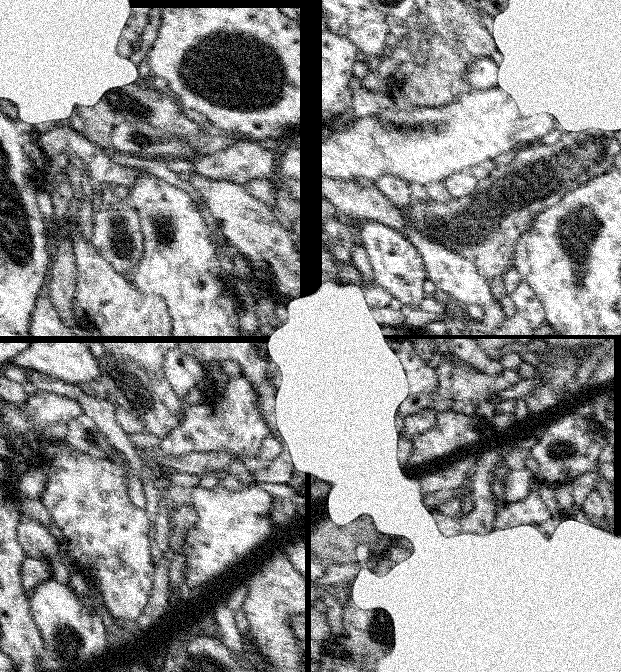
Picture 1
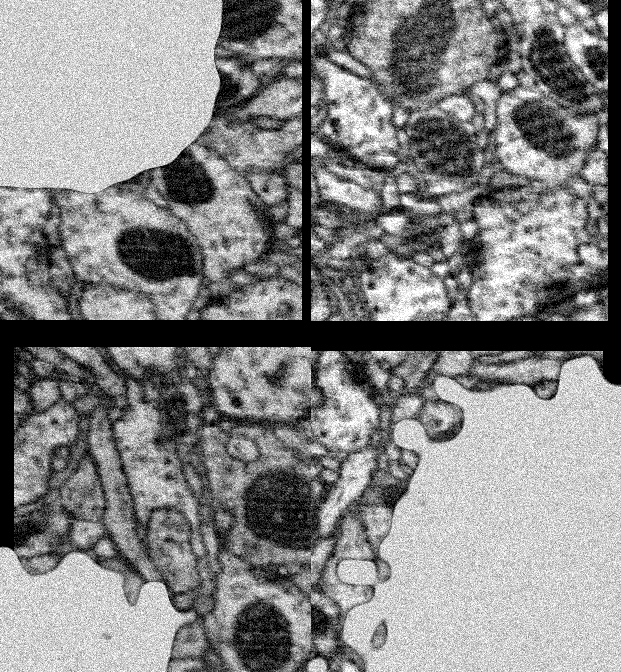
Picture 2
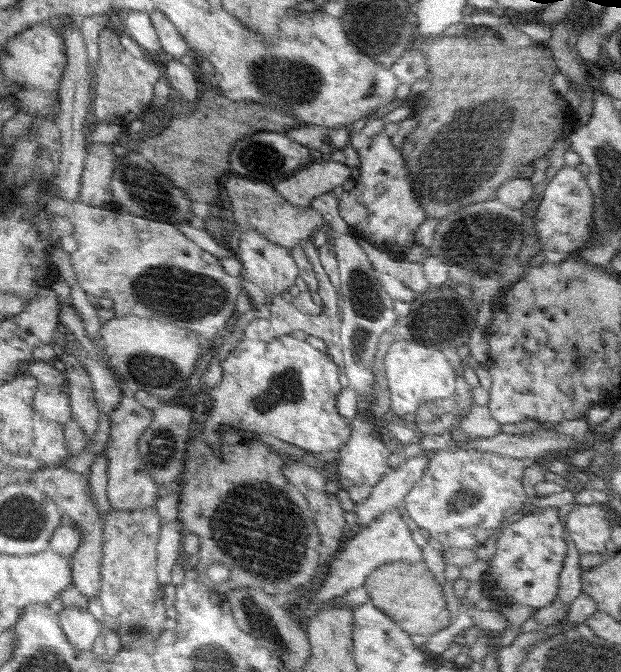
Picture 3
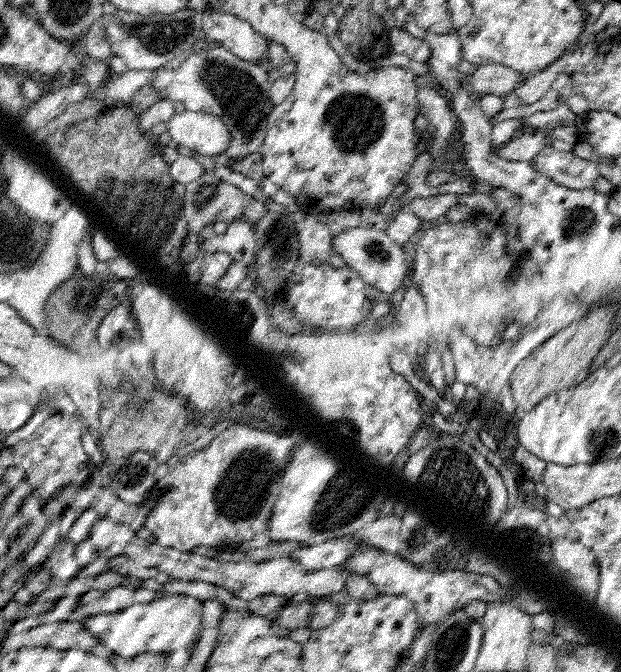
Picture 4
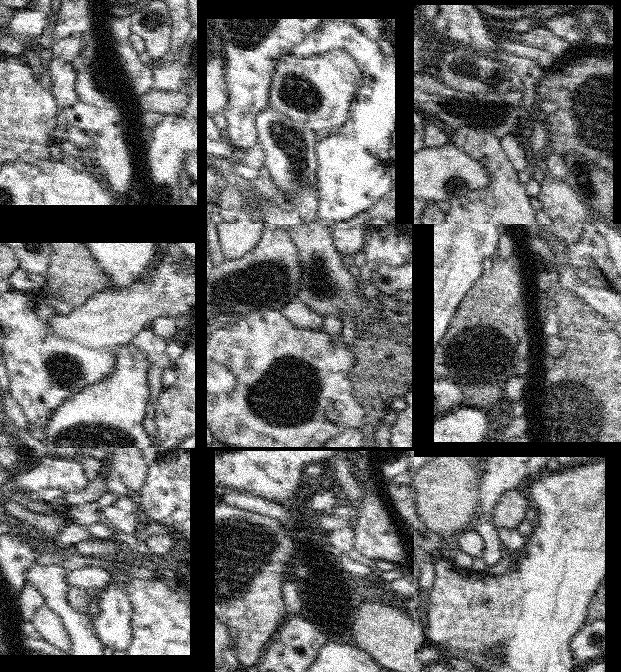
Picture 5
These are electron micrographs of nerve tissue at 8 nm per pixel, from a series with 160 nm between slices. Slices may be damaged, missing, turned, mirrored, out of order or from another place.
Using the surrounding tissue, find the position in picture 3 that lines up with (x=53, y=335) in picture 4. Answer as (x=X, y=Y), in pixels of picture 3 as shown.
(x=263, y=94)

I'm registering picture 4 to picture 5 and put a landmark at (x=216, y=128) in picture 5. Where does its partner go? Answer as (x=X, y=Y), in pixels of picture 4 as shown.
(x=65, y=90)

